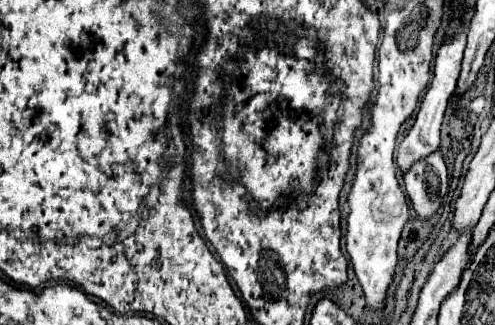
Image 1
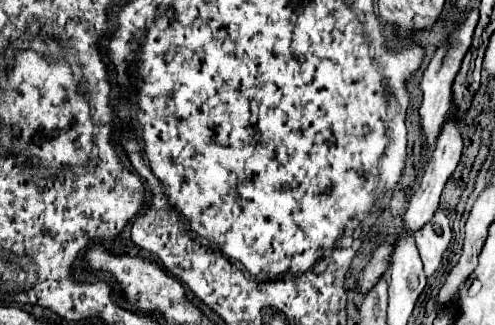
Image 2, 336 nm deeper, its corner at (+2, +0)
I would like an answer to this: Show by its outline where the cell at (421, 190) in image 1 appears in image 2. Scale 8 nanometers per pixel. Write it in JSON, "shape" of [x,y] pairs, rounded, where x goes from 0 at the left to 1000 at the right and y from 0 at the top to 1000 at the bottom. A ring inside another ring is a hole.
{"shape":[[[885,643],[881,662],[873,668],[873,680],[861,686],[861,698],[853,698],[853,711],[844,711],[844,723],[836,723],[836,735],[840,735],[848,797],[857,809],[857,840],[861,840],[861,852],[869,852],[889,822],[893,785],[905,766],[909,735],[913,735],[909,680],[905,680],[901,655],[893,643]]]}

